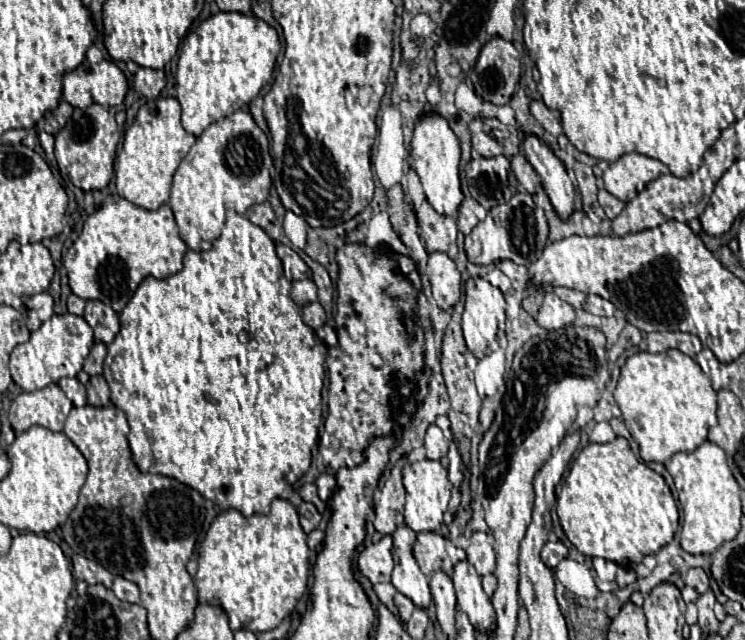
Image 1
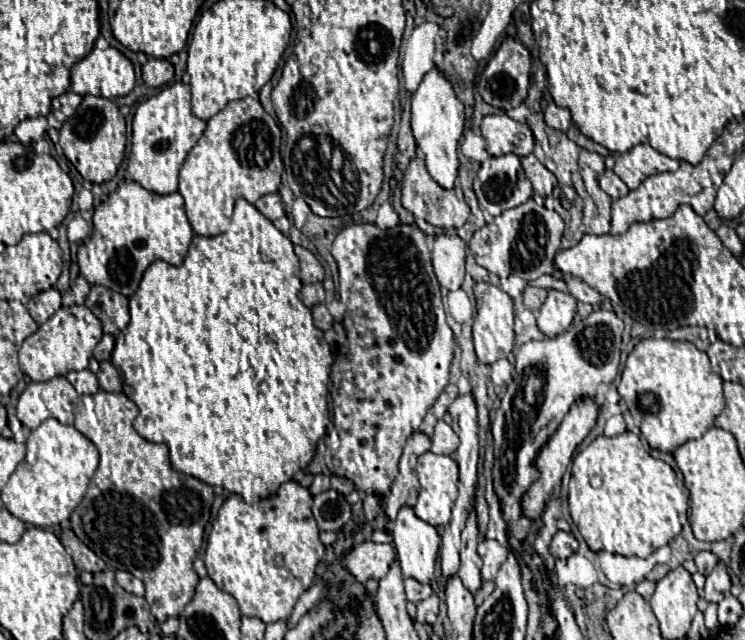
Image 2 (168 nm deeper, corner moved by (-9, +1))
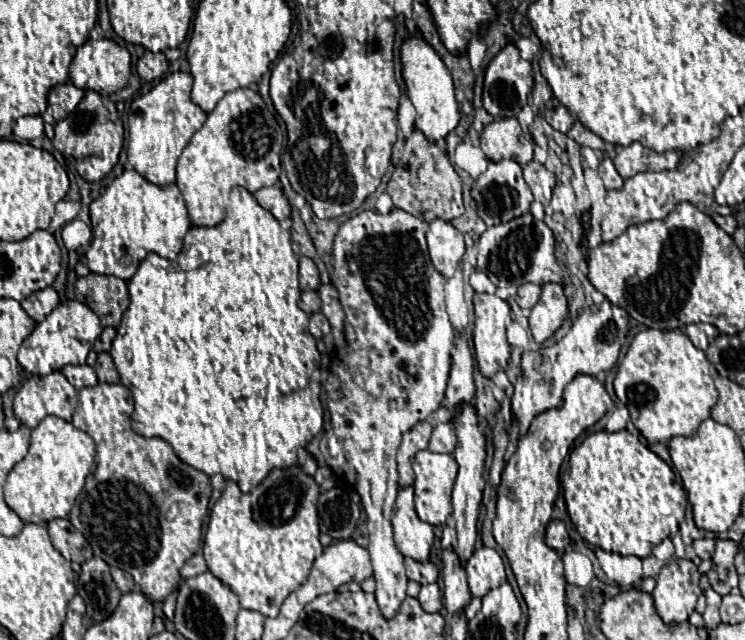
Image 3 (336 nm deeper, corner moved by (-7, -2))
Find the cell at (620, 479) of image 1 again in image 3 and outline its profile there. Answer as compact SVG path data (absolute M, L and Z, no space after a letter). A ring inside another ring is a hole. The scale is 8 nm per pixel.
M627 430L623 432L615 432L615 434L609 434L609 432L593 432L589 434L569 456L569 480L563 482L563 496L565 496L565 504L567 504L567 512L569 512L569 518L571 522L575 524L577 532L581 534L581 538L591 544L593 548L603 548L605 552L617 552L617 554L633 554L637 558L647 558L651 554L651 550L665 538L673 536L678 532L679 524L676 516L680 516L683 512L679 513L677 510L683 510L678 508L684 508L687 501L687 495L682 487L681 477L677 472L673 472L673 468L669 464L665 464L657 454L653 454L647 446L643 446L635 436L631 436Z

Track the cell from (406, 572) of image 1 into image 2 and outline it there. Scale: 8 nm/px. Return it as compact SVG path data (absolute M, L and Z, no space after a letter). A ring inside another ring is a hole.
M401 507L391 525L393 543L405 577L431 583L441 537L433 525L419 519L411 507Z

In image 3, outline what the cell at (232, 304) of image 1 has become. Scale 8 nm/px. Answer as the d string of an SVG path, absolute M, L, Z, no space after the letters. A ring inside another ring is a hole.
M233 188L225 220L213 228L197 228L193 226L185 240L183 250L177 260L167 260L157 254L149 254L137 274L127 282L129 286L129 308L117 328L117 338L109 350L117 372L121 376L121 384L131 390L135 400L135 412L131 416L133 430L145 438L163 438L169 442L179 456L181 462L193 466L207 476L221 474L225 480L233 480L239 484L241 492L249 492L259 482L263 482L269 472L275 468L291 468L297 464L297 452L305 448L313 436L317 436L323 428L323 406L319 400L321 392L321 352L317 350L317 340L309 334L309 316L297 306L301 290L299 290L299 274L297 274L297 256L291 248L289 232L285 232L275 216L261 208L253 194L245 188Z

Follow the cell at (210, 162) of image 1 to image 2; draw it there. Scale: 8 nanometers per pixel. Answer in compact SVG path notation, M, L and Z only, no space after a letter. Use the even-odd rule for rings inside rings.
M257 97L229 101L211 117L211 121L207 121L207 129L187 153L179 173L179 193L185 199L187 217L197 235L209 237L225 233L237 197L255 203L261 195L279 189L283 173L279 147L281 129L275 119L265 113Z

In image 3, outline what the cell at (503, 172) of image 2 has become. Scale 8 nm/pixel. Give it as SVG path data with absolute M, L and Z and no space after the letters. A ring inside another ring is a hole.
M499 160L499 162L489 162L489 168L477 178L473 190L471 190L473 200L477 202L477 214L479 218L487 224L499 224L499 222L509 222L525 212L529 212L529 206L533 202L533 194L529 186L523 180L521 166L515 160Z

